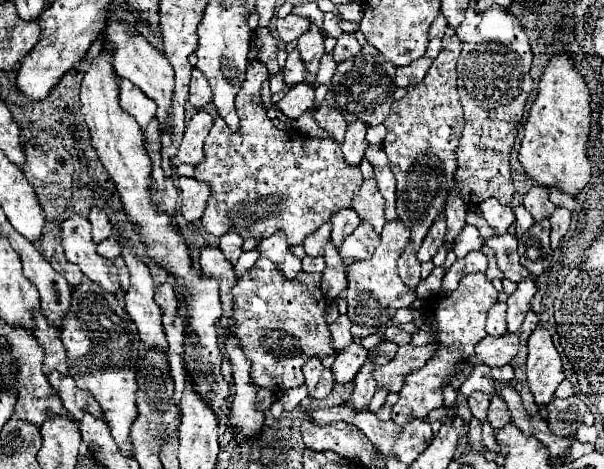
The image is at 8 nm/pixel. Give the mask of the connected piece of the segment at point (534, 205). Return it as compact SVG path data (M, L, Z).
M534 186L526 196L524 196L524 208L532 214L534 222L540 222L544 218L550 218L550 214L556 210L556 206L548 198L548 190L544 186Z

